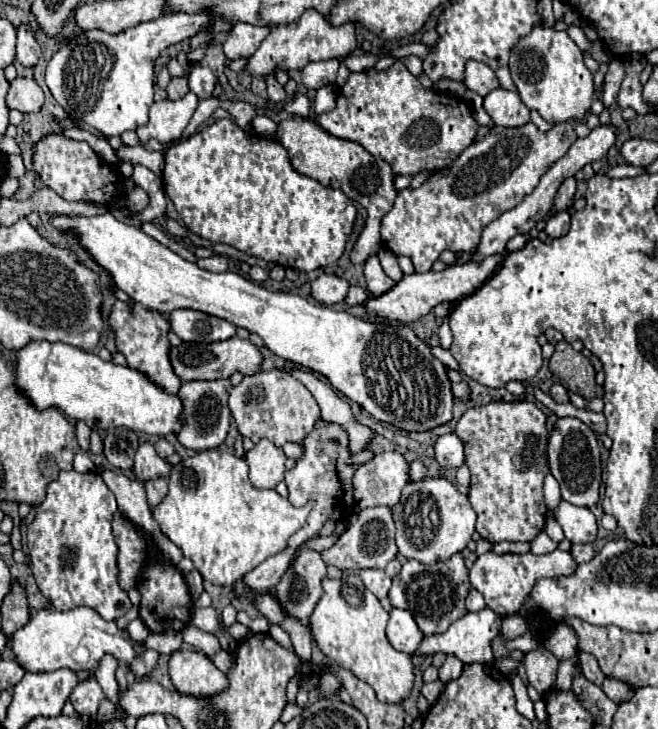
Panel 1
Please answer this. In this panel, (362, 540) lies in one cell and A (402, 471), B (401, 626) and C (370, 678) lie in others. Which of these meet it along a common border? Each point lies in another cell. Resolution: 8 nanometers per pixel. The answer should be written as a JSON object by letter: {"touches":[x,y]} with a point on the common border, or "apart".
{"A":{"touches":[373,506]},"B":"apart","C":{"touches":[351,570]}}

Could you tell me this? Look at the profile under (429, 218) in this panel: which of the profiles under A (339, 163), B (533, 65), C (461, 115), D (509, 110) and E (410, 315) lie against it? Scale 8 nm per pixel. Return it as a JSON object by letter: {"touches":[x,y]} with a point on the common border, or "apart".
{"A":{"touches":[382,217]},"B":{"touches":[564,121]},"C":{"touches":[455,158]},"D":{"touches":[512,127]},"E":{"touches":[423,272]}}

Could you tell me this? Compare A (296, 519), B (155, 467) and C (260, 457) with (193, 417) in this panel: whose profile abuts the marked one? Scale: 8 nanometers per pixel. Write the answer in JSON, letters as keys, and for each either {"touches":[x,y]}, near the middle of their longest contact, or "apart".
{"A":{"touches":[208,449]},"B":"apart","C":"apart"}

